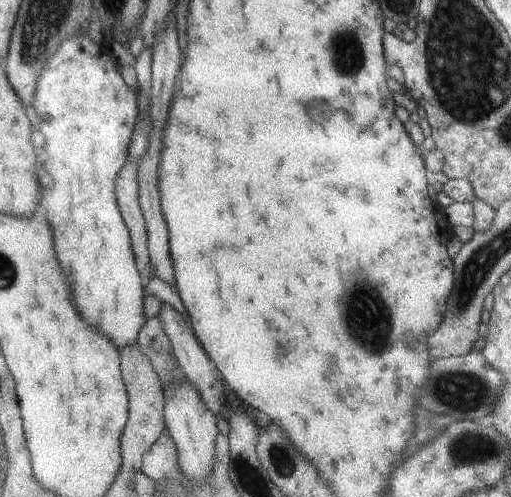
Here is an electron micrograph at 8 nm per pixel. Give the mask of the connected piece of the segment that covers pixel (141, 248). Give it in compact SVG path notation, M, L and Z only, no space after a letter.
M128 156L126 167L117 183L117 196L122 215L131 233L133 252L138 271L144 282L155 277L154 266L149 256L149 235L146 222L139 204L138 168Z

